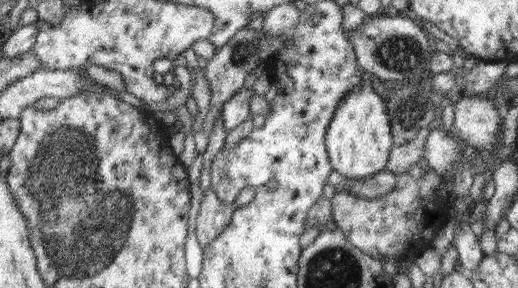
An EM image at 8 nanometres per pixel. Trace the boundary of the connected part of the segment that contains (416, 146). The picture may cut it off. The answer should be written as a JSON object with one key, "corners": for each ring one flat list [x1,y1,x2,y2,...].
{"corners":[[426,126,417,133,416,138,411,143,401,146,393,145,384,170,396,175,408,172,411,166,417,164,419,158,424,156,423,145,427,141,429,132,430,129]]}

